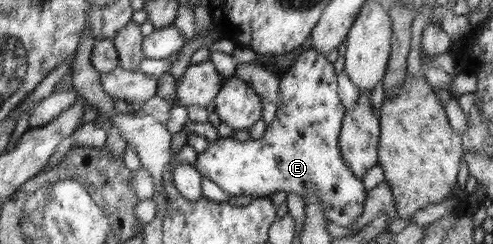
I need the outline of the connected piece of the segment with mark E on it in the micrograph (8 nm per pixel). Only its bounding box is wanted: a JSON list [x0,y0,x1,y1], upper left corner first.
[196,49,368,227]

